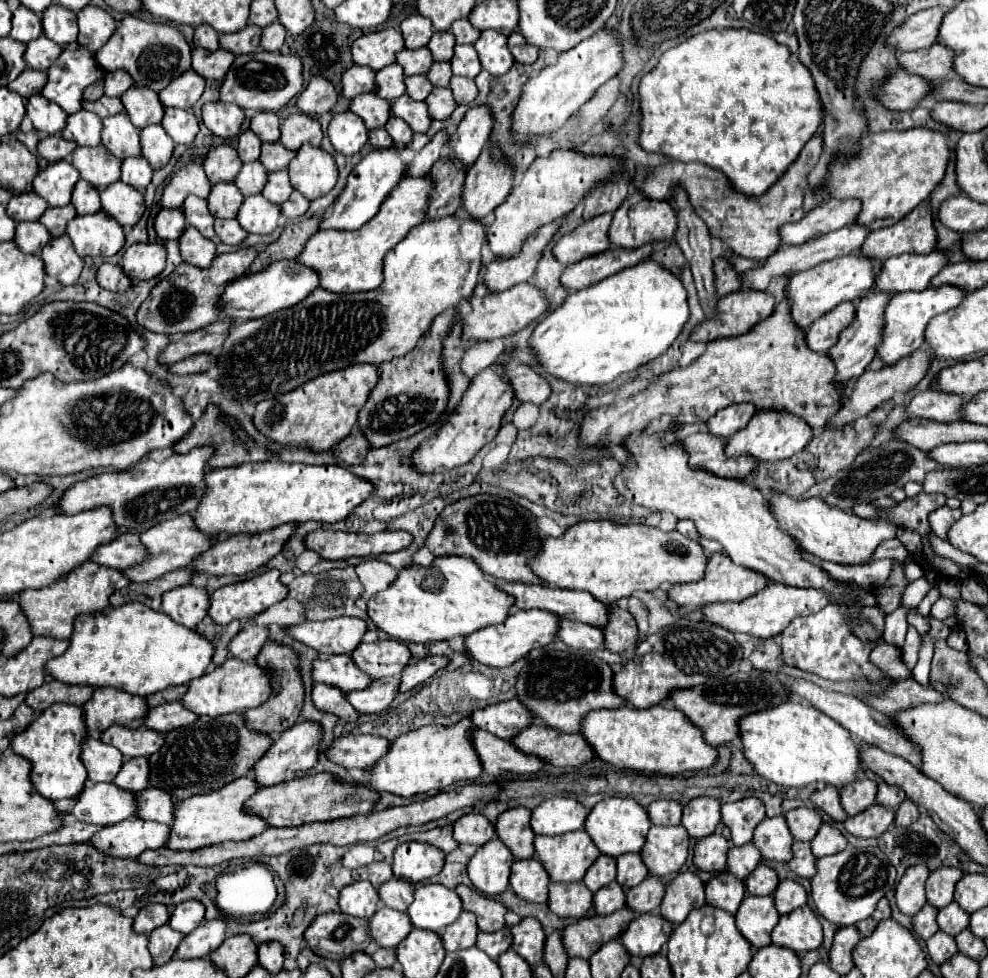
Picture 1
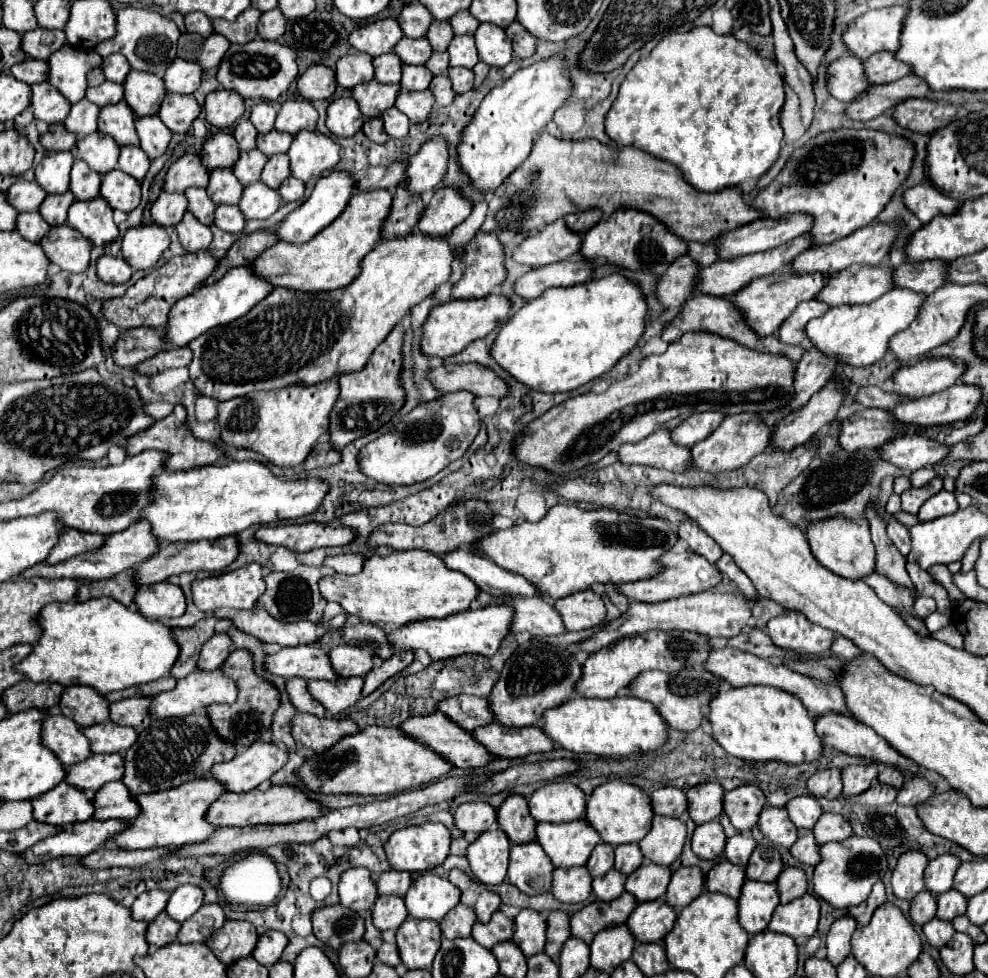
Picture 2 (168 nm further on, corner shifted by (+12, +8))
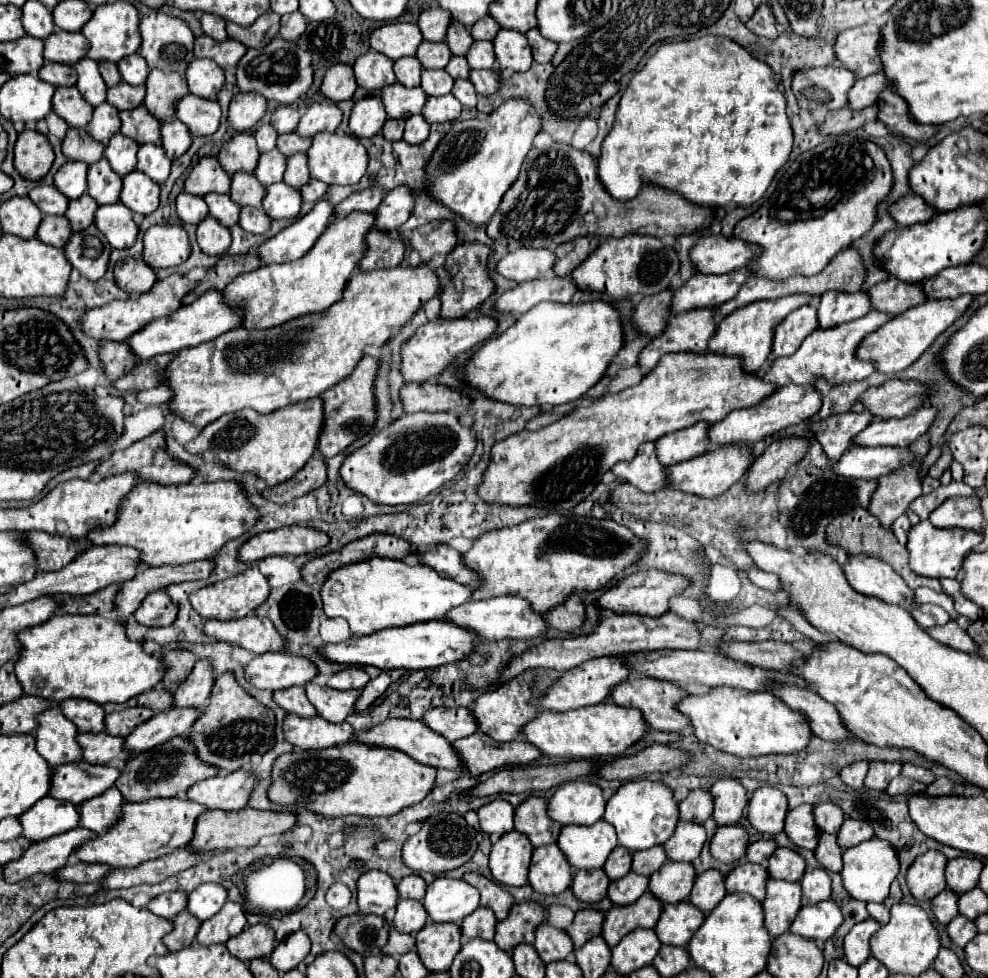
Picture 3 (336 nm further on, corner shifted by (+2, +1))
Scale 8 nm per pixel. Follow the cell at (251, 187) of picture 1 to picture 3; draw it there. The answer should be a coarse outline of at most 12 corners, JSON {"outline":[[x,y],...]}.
{"outline":[[280,150],[260,156],[254,174],[262,186],[284,178],[288,158]]}

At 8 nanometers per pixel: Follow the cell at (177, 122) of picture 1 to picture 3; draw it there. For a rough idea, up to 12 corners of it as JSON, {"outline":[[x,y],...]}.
{"outline":[[188,94],[174,116],[192,136],[218,130],[222,110],[216,100]]}

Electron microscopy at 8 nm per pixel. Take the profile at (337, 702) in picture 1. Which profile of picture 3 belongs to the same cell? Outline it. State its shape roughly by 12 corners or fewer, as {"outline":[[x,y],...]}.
{"outline":[[302,686],[276,690],[272,698],[286,712],[316,716]]}

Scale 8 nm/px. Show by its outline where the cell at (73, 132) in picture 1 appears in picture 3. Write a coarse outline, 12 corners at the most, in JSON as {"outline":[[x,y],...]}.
{"outline":[[96,106],[88,130],[106,144],[120,130],[116,106]]}

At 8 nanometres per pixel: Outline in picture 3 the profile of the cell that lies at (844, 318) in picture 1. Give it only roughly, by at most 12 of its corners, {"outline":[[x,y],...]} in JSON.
{"outline":[[816,304],[800,306],[774,328],[772,354],[794,354],[818,328]]}

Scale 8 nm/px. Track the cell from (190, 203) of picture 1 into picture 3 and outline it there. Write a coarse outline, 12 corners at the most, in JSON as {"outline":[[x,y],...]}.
{"outline":[[230,194],[204,196],[210,214],[224,226],[234,226],[240,206]]}

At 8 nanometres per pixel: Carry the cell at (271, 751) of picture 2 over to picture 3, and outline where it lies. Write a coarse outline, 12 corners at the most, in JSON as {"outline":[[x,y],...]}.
{"outline":[[218,774],[186,792],[208,810],[242,810],[256,778]]}

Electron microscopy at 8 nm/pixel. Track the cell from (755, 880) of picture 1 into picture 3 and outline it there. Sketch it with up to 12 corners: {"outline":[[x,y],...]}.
{"outline":[[790,848],[770,856],[772,878],[798,882],[806,860]]}

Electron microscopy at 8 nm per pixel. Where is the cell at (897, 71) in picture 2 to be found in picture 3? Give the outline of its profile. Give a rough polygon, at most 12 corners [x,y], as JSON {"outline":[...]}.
{"outline":[[882,72],[856,80],[846,106],[854,112],[874,106],[882,86],[890,86]]}

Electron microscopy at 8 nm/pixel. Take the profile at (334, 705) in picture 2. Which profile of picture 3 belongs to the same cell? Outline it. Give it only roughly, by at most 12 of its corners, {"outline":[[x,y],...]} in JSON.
{"outline":[[308,682],[306,696],[324,720],[354,710],[358,690]]}

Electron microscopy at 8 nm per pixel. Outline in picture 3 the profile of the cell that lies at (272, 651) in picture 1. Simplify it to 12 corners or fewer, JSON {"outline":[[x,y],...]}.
{"outline":[[232,674],[214,680],[188,740],[234,772],[274,746],[274,714]]}

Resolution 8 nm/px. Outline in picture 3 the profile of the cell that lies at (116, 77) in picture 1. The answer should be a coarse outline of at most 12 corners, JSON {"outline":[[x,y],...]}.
{"outline":[[140,54],[118,62],[122,80],[144,84],[148,64]]}

